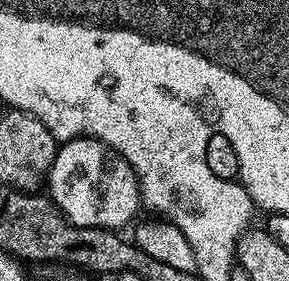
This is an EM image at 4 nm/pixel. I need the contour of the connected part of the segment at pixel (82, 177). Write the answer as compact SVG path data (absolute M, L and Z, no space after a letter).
M80 136L70 139L63 154L54 155L51 175L47 178L49 197L60 214L74 226L101 226L118 231L138 210L141 195L135 171L118 150L112 150L98 138Z

